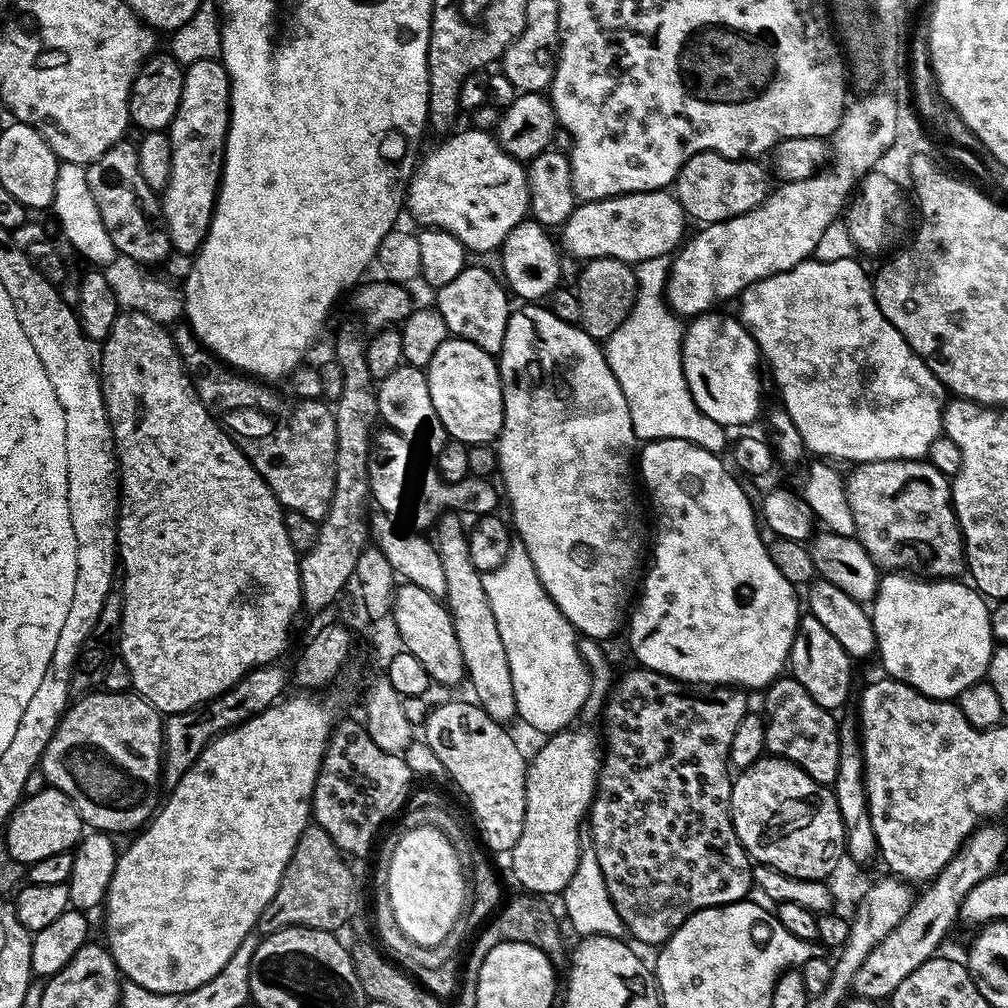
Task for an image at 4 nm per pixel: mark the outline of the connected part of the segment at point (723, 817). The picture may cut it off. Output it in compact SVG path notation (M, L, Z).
M632 666L624 677L613 683L608 698L602 709L604 732L602 731L602 759L600 761L600 774L596 777L596 794L592 798L590 809L590 831L592 845L598 858L598 866L602 870L602 878L606 882L606 890L622 918L627 935L637 945L656 944L662 946L698 910L703 908L717 908L723 904L737 904L753 891L752 883L753 865L750 857L740 844L738 834L732 825L732 781L728 776L730 765L728 763L728 747L734 742L734 730L738 730L738 722L749 715L747 691L731 686L697 686L686 684L683 680L675 680L666 674L658 674L649 668Z

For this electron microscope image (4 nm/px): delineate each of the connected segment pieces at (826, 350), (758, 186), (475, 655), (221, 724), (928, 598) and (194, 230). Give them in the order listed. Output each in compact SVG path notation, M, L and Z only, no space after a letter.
M815 258L803 260L798 266L794 266L785 272L776 272L772 276L762 278L754 282L749 288L745 288L738 297L740 312L738 319L747 328L748 333L754 338L754 342L760 348L763 363L772 371L776 379L776 388L780 391L779 403L794 418L794 426L798 426L798 434L802 434L802 442L809 453L817 452L817 457L836 460L852 460L853 465L869 464L871 460L919 460L927 457L930 446L942 435L944 422L944 404L940 395L945 395L946 389L932 371L914 354L912 347L890 326L886 314L878 310L878 302L874 298L872 289L873 277L858 262L859 259L839 260L838 262L822 262Z
M699 152L680 168L680 173L676 175L674 195L691 219L693 216L700 220L701 225L716 224L720 220L729 220L754 210L767 198L770 194L770 172L765 168L752 158L731 160L717 152Z
M448 514L443 518L436 521L434 525L434 543L438 554L442 558L442 571L444 571L446 577L446 594L442 598L450 614L450 618L454 622L454 634L458 634L458 647L462 650L462 662L464 663L464 675L466 677L467 683L470 685L472 683L472 692L474 695L475 703L480 705L482 710L486 710L486 714L490 714L492 720L497 720L500 724L505 726L511 725L511 720L515 721L517 719L516 715L516 699L514 698L514 684L510 678L510 662L506 662L506 646L502 646L502 637L498 634L498 622L494 622L494 610L490 610L490 602L486 598L486 590L482 586L482 573L476 569L474 562L470 559L470 546L468 545L468 528L466 524L463 524L460 520L455 520L455 515Z
M273 662L271 664L266 664L262 668L251 668L251 670L249 670L249 672L247 672L245 674L245 676L242 677L242 679L240 679L240 681L232 687L232 691L223 692L220 696L216 697L216 699L209 700L207 704L205 704L201 707L198 707L198 708L193 708L192 711L190 711L190 712L171 713L171 715L169 715L167 717L167 719L165 719L163 721L163 724L162 724L162 727L164 729L164 742L162 745L162 759L160 762L160 776L162 777L163 783L168 786L177 784L179 782L179 780L182 778L182 774L186 774L186 770L190 770L190 766L194 766L194 762L198 758L198 754L202 754L202 750L204 749L204 747L206 745L208 745L209 742L211 742L211 740L213 738L215 738L216 736L222 735L223 732L228 732L231 728L238 727L239 724L241 724L242 722L246 722L247 720L249 720L250 718L252 718L254 716L257 716L258 714L262 714L264 711L267 710L267 708L270 708L270 707L272 707L273 704L277 703L277 701L279 701L281 699L281 697L283 697L285 695L284 687L287 686L288 680L289 680L289 684L290 684L289 669L287 672L287 670L284 669L282 665L280 665L280 662Z
M888 572L880 577L880 588L870 604L870 615L876 635L876 652L880 664L893 680L909 684L914 690L935 700L955 701L970 686L981 683L988 675L994 647L990 604L963 579L937 580L921 578L908 572Z
M220 60L194 62L184 68L184 85L182 98L170 125L172 137L172 165L168 185L162 193L162 211L164 225L168 228L168 237L172 240L173 249L178 253L195 253L200 241L208 232L208 224L216 207L216 192L220 189L220 165L224 162L224 139L228 133L228 97L230 81L228 72Z

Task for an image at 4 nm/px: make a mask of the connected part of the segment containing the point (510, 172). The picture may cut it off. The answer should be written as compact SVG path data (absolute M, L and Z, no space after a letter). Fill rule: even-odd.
M474 127L467 131L457 131L441 139L444 141L425 160L423 157L417 163L406 189L406 208L412 211L420 226L441 228L454 234L454 238L458 238L468 251L494 251L503 244L506 234L510 234L510 230L529 215L528 174L521 161L502 150L491 131L480 131Z

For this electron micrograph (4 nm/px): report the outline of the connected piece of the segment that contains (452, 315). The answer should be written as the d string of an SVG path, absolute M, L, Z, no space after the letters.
M466 267L462 274L458 274L458 278L446 282L446 286L442 286L435 296L434 307L442 314L453 337L474 342L482 350L493 354L502 350L508 325L510 296L501 281L496 280L484 269Z

